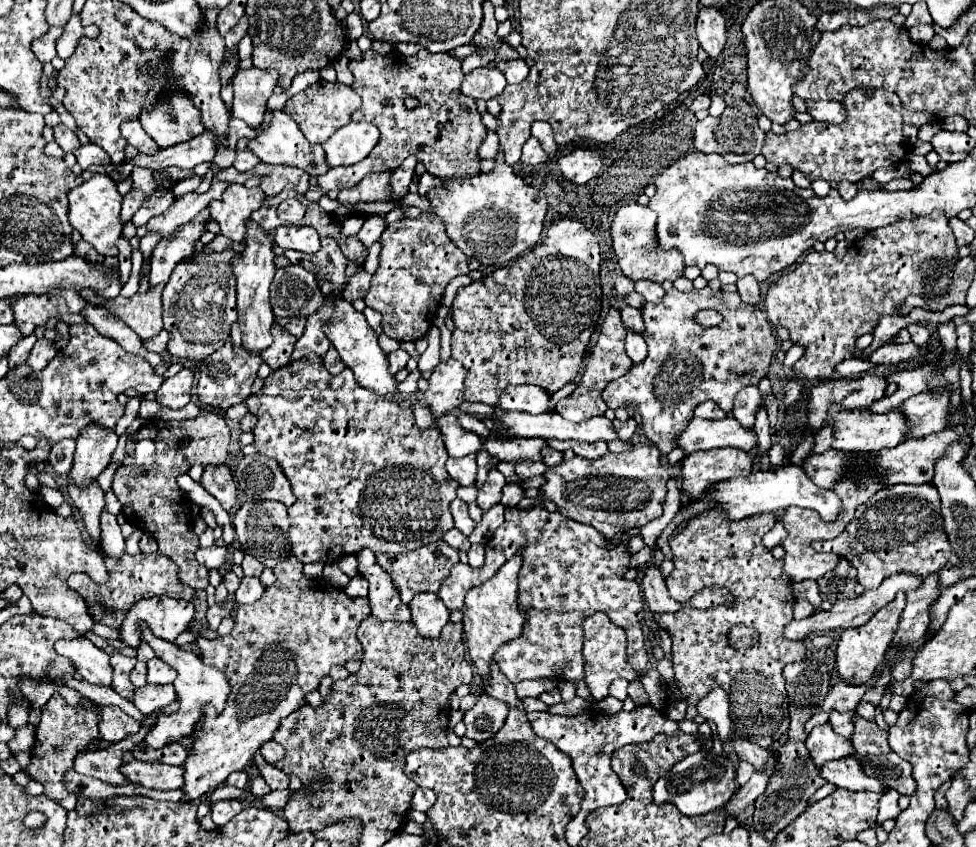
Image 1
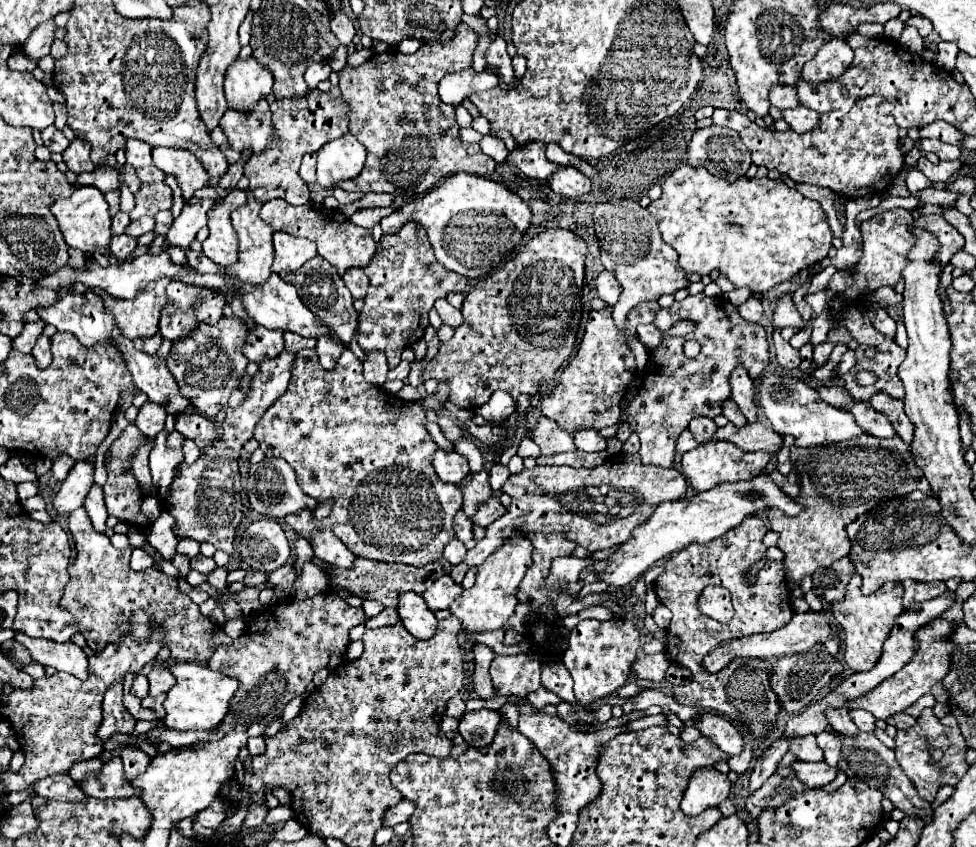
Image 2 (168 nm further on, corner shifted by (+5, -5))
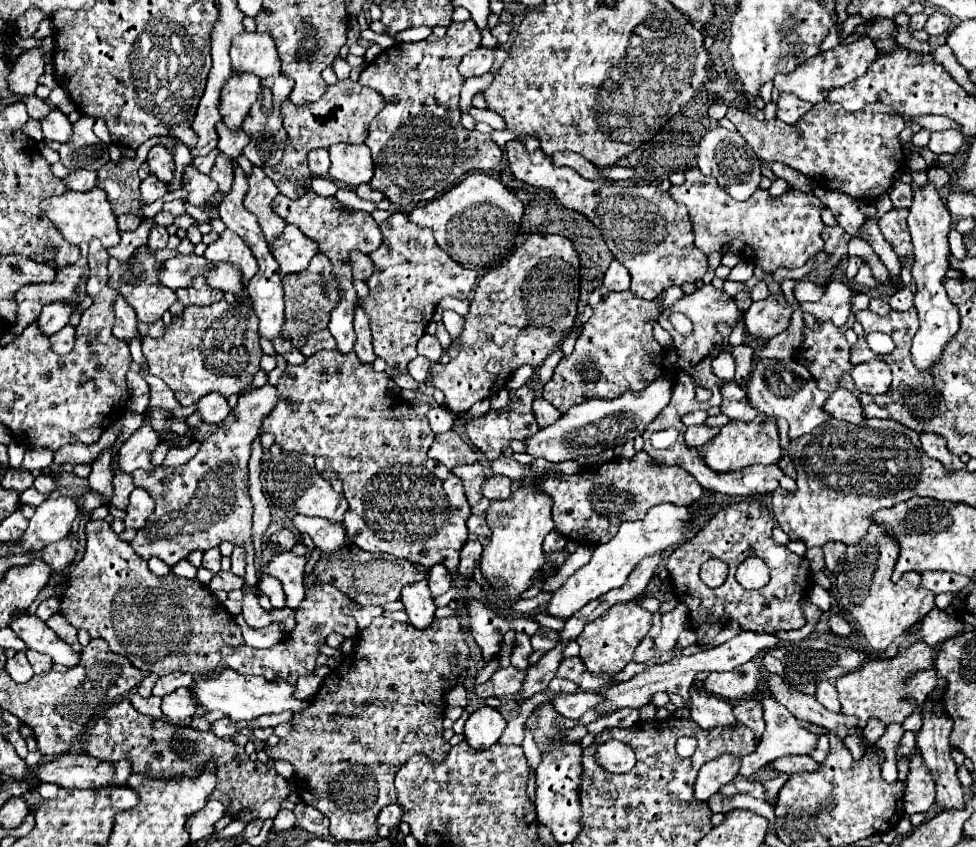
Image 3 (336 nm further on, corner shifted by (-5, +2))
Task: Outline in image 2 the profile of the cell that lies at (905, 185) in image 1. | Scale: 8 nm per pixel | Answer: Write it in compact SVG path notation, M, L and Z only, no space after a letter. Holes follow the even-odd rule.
M934 187L918 191L918 193L914 193L914 197L918 199L918 203L932 203L932 205L948 205L948 203L956 201L956 197L952 197L952 193L938 191Z

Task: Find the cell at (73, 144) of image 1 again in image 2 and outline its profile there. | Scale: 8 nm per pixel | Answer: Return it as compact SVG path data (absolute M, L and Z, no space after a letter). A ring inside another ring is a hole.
M50 125L48 129L42 131L42 139L44 145L52 151L52 153L64 153L64 149L70 145L70 141L62 135L62 131L58 131L54 125Z

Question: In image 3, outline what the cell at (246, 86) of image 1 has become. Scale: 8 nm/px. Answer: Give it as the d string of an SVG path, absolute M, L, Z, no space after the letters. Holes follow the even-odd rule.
M262 32L236 34L232 38L230 58L232 58L232 70L256 74L258 78L278 76L282 72L276 44L270 34Z

